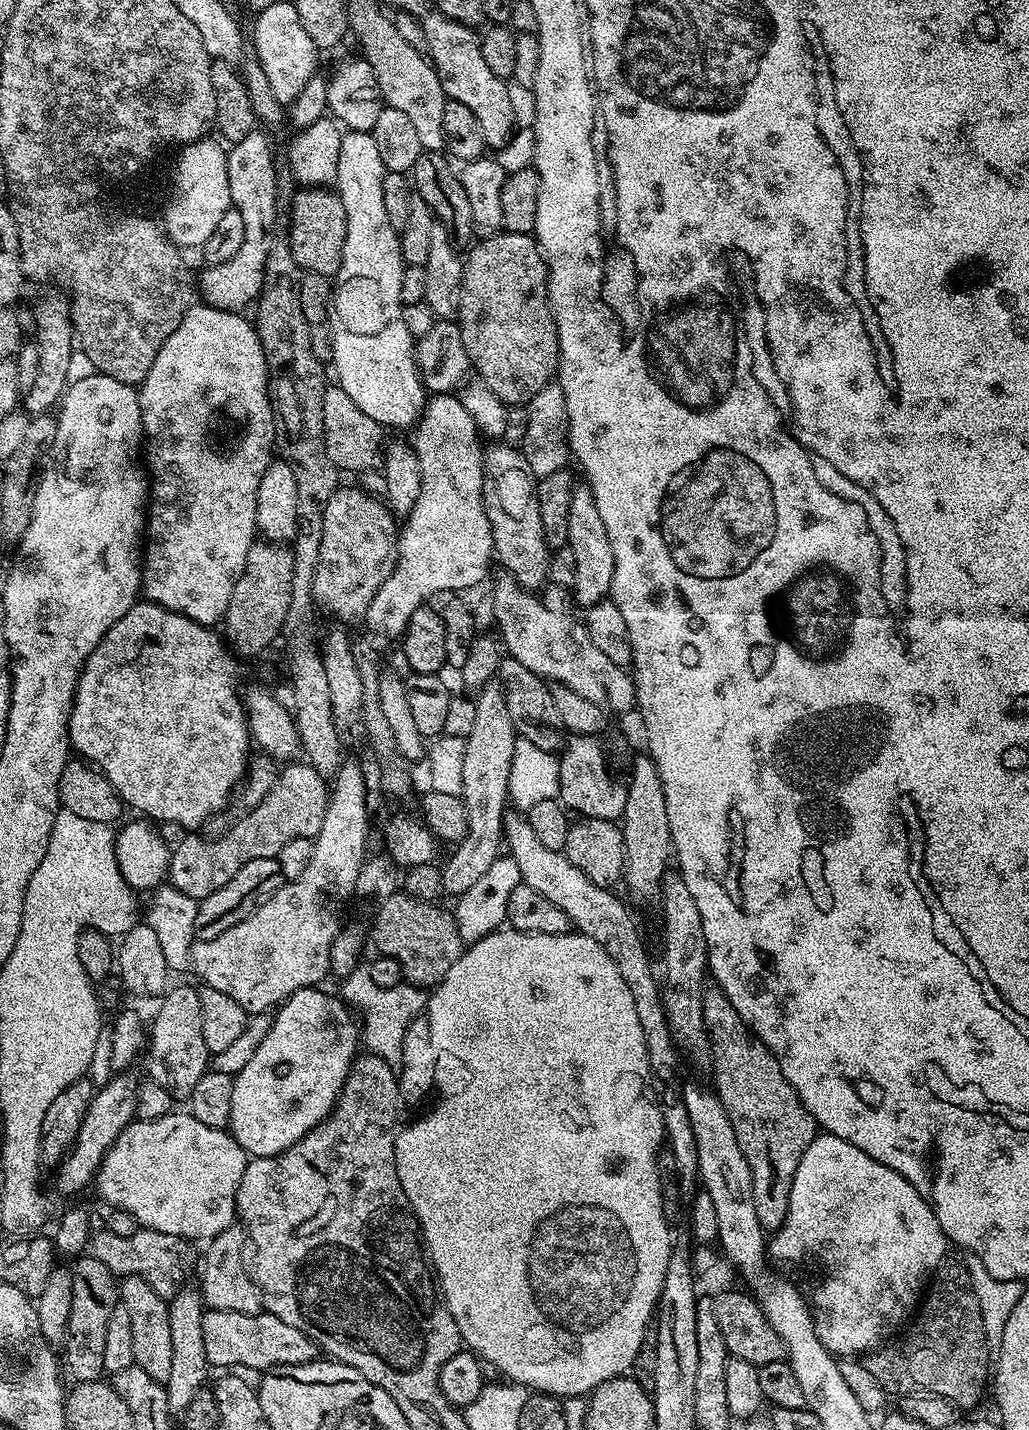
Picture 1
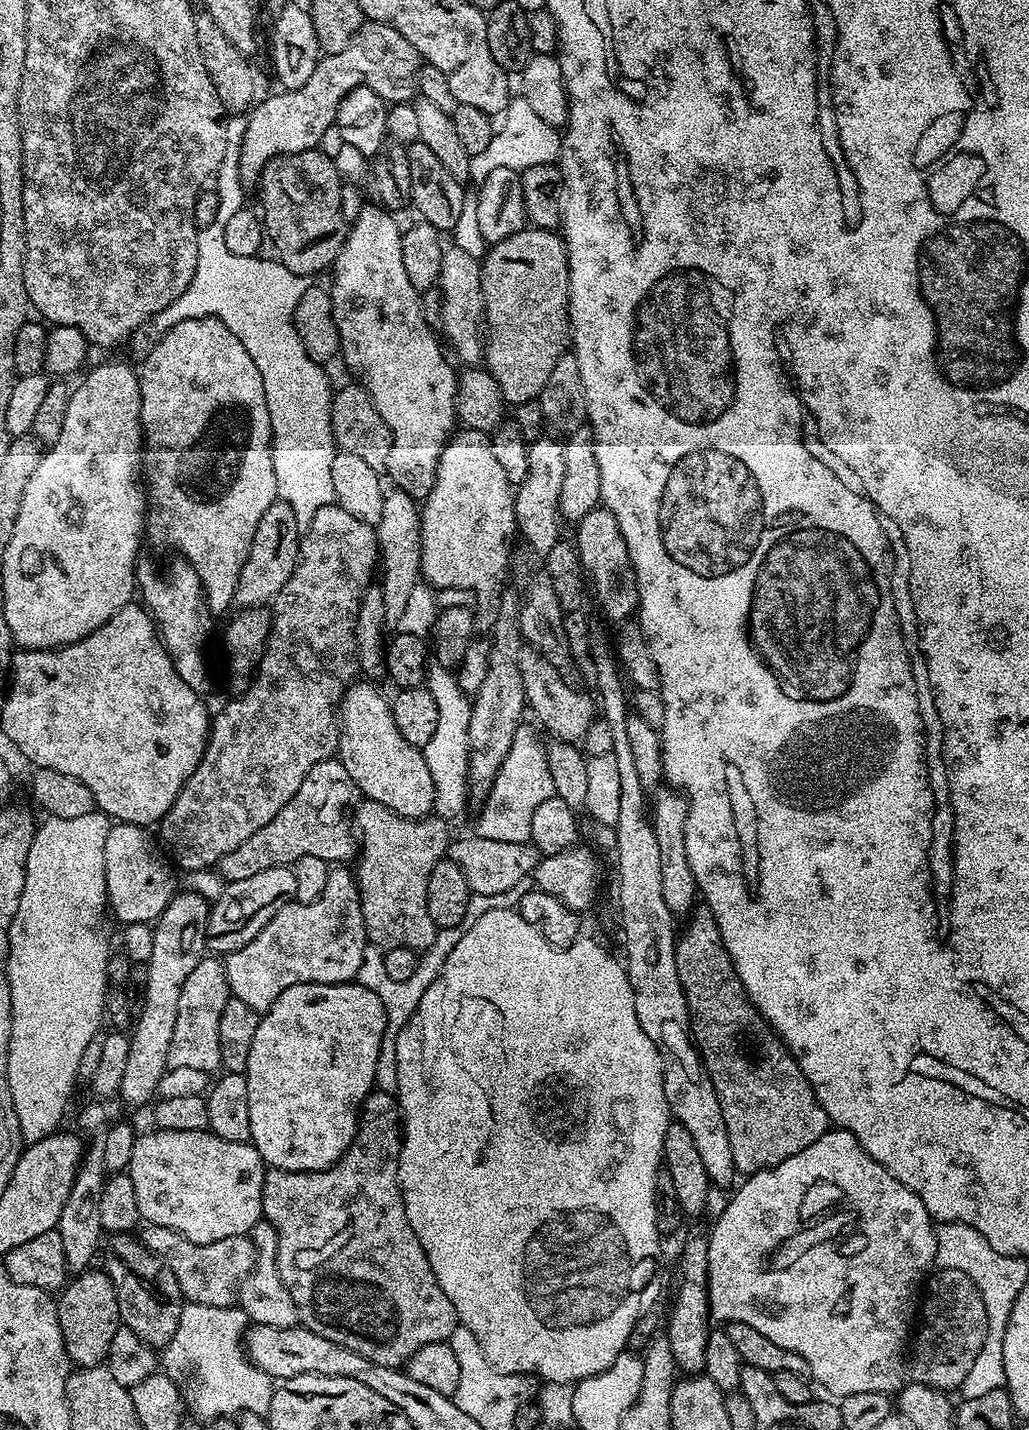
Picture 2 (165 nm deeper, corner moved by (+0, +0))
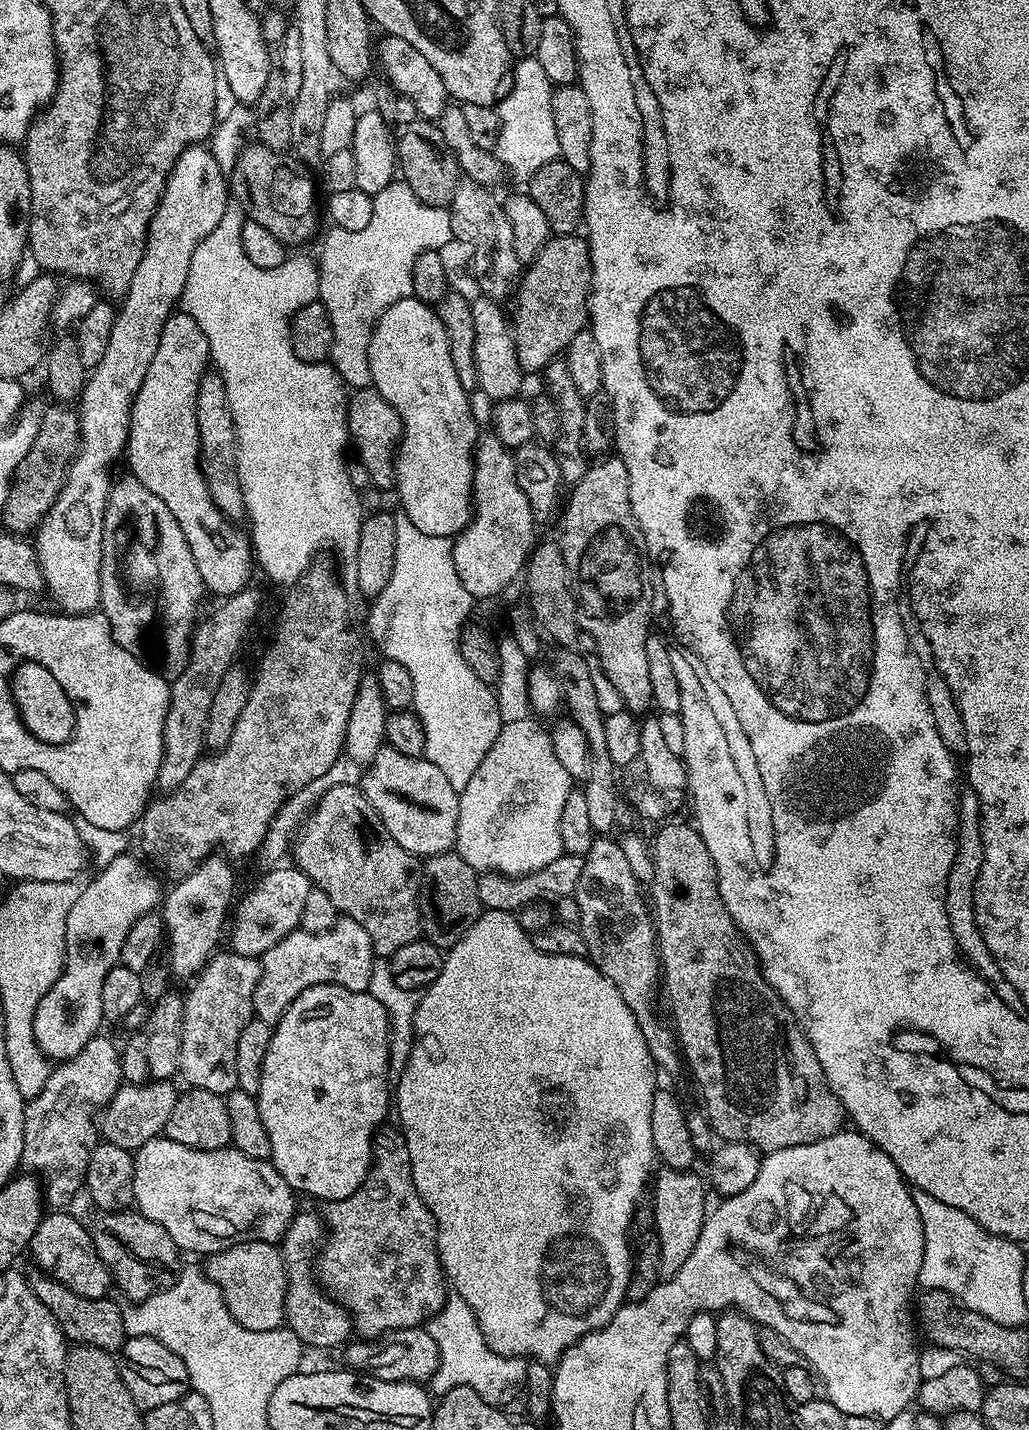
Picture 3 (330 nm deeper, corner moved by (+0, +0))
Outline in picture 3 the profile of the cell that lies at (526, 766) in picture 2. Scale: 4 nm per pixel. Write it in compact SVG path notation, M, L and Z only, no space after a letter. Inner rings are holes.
M529 718L520 722L501 723L494 746L486 750L486 758L470 782L460 791L458 806L458 826L454 851L477 873L498 872L502 876L528 876L548 868L554 858L565 855L562 834L558 832L558 822L562 819L562 805L574 790L574 779L558 762L551 745L551 735L540 729Z

